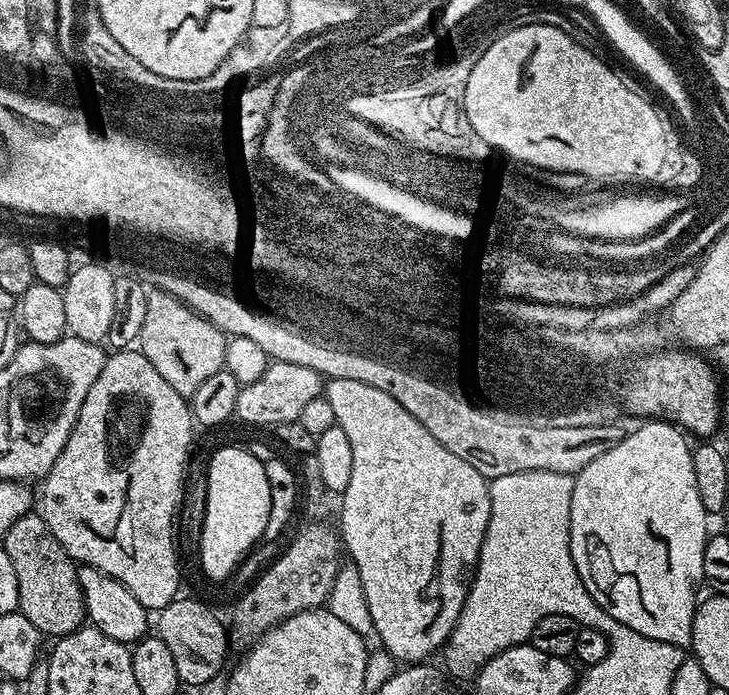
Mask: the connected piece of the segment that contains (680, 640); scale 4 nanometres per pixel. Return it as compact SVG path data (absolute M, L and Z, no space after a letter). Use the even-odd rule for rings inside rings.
M649 419L644 422L641 428L629 431L614 446L614 450L606 450L594 462L590 462L581 472L575 473L574 498L570 502L570 558L578 570L578 578L582 578L582 586L598 602L598 606L604 614L610 618L618 618L622 626L630 626L638 634L646 638L654 638L658 642L670 642L678 647L687 649L692 642L692 627L694 626L694 614L698 603L696 587L704 580L704 551L706 542L710 535L708 521L710 515L702 506L702 501L698 494L698 482L694 482L694 462L692 461L692 448L688 444L689 437L685 435L674 423L669 423L665 419Z

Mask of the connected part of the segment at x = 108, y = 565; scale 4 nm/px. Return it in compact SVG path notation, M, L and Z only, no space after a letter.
M113 351L105 359L102 374L90 386L74 430L70 430L62 454L58 454L54 466L43 477L44 493L38 496L38 508L46 526L62 542L68 557L77 565L97 568L122 582L149 610L165 608L179 593L180 560L172 545L172 523L184 492L184 467L192 448L192 428L194 417L189 401L150 366L143 352Z

